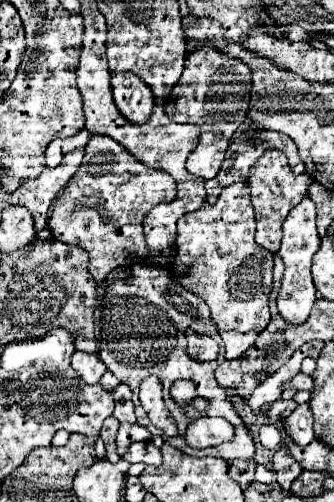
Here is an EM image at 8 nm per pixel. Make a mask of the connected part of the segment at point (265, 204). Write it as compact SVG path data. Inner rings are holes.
M266 150L258 162L254 164L254 168L250 170L248 176L248 186L250 186L250 194L252 194L252 206L256 212L256 242L270 250L270 252L278 252L280 248L280 238L282 238L282 224L288 216L288 212L302 200L302 194L308 192L308 186L312 184L310 176L308 178L296 178L290 172L288 160L284 152L278 150Z

